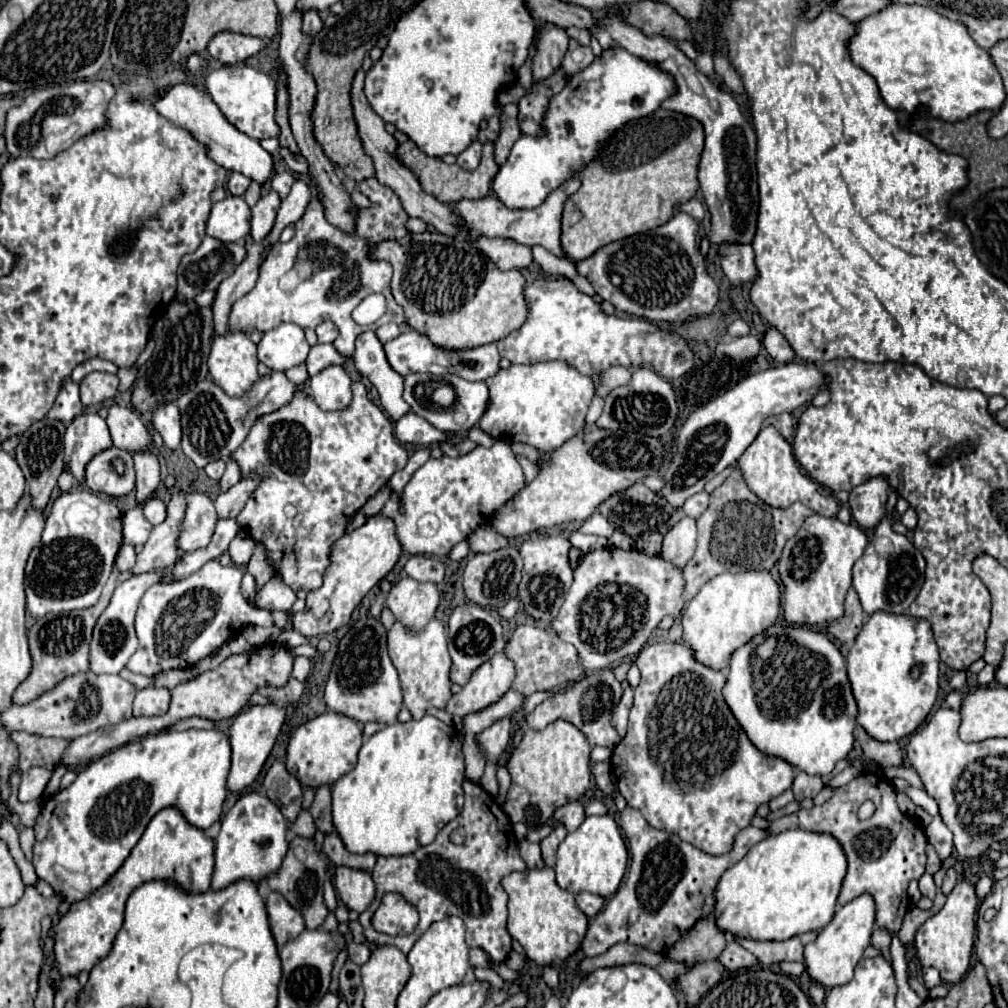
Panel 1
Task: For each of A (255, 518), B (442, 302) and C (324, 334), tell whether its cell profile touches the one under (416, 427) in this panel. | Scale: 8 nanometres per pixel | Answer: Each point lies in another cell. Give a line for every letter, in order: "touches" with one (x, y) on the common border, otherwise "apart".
A: touches (395, 435)
B: apart
C: apart

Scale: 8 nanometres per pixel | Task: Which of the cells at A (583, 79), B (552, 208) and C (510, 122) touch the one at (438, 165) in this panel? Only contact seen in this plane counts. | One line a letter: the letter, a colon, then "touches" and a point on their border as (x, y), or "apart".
A: touches (493, 179)
B: touches (471, 198)
C: touches (494, 154)

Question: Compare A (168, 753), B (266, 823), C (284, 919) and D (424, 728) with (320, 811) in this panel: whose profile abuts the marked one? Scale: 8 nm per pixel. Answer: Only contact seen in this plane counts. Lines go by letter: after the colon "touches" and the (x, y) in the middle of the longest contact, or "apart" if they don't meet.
A: apart
B: apart
C: apart
D: touches (331, 808)

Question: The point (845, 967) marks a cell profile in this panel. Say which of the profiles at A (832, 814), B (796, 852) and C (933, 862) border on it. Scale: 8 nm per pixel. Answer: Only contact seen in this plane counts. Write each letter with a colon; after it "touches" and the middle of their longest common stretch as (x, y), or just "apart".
A: touches (860, 895)
B: touches (830, 920)
C: apart

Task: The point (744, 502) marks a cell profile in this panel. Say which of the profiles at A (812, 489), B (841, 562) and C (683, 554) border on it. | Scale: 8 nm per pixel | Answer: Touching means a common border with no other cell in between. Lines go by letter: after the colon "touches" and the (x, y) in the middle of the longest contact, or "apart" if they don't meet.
A: touches (769, 503)
B: touches (793, 537)
C: touches (695, 543)

